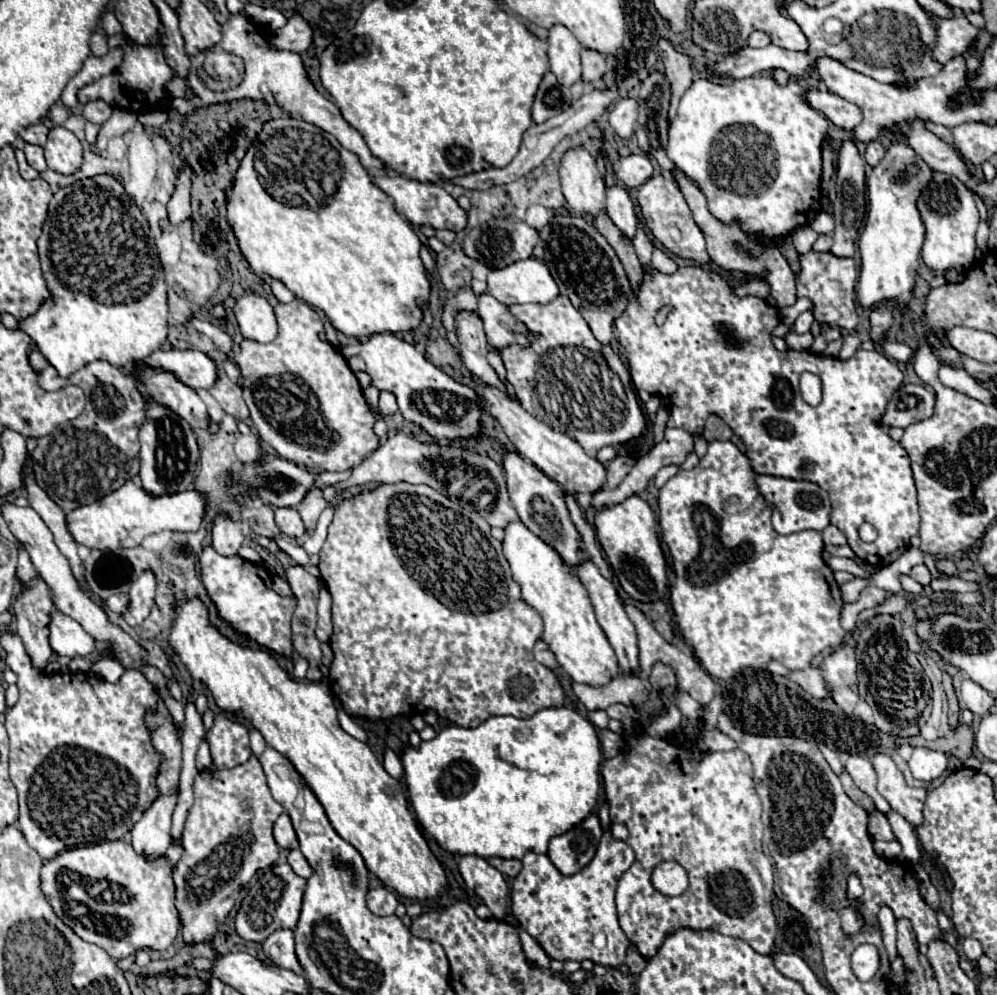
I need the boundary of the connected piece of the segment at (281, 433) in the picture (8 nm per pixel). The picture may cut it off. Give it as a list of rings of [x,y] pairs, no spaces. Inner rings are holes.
[[[296,298],[290,304],[276,304],[274,312],[280,322],[276,340],[272,340],[270,344],[260,344],[256,340],[244,338],[240,342],[242,352],[236,362],[242,370],[242,386],[262,388],[264,378],[292,374],[300,378],[316,396],[318,410],[300,410],[298,414],[292,414],[292,422],[298,424],[286,424],[282,414],[276,414],[278,418],[268,418],[262,410],[250,410],[260,438],[268,442],[282,458],[304,464],[312,470],[346,470],[358,466],[368,454],[378,448],[380,438],[372,430],[372,424],[378,416],[370,412],[354,372],[350,370],[346,358],[338,348],[318,338],[318,334],[322,332],[322,320],[318,312],[306,302]],[[310,416],[314,416],[314,440],[310,440],[310,434],[302,436],[302,430],[298,430],[298,426],[306,426]]]

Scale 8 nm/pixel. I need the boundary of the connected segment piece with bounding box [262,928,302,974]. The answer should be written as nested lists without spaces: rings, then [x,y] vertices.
[[[274,930],[264,942],[262,942],[264,954],[270,962],[276,966],[282,966],[286,970],[294,970],[296,974],[302,972],[302,966],[294,954],[294,934],[292,930]]]

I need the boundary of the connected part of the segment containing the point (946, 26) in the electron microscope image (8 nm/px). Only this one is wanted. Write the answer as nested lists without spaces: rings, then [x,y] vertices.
[[[952,10],[952,18],[932,16],[936,30],[936,46],[932,58],[940,64],[948,62],[956,54],[964,54],[964,50],[972,44],[978,34],[978,28],[972,26],[962,10]]]

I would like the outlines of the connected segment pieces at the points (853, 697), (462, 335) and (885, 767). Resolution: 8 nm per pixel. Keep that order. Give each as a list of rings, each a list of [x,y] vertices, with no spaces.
[[[838,648],[836,652],[828,654],[820,664],[820,670],[826,674],[826,682],[834,686],[834,702],[846,712],[852,714],[856,702],[860,700],[858,692],[854,690],[856,684],[856,654],[854,648]]]
[[[460,312],[456,316],[456,334],[458,334],[458,340],[460,340],[460,354],[462,354],[462,360],[464,360],[466,368],[480,382],[484,382],[488,386],[494,386],[494,388],[502,390],[508,398],[512,398],[506,392],[506,384],[498,378],[496,370],[486,360],[488,342],[486,342],[486,334],[482,330],[482,320],[476,314]]]
[[[888,754],[872,756],[872,764],[878,772],[878,792],[886,798],[894,812],[902,814],[914,828],[918,828],[924,820],[922,806],[926,800],[926,790],[908,786]]]

